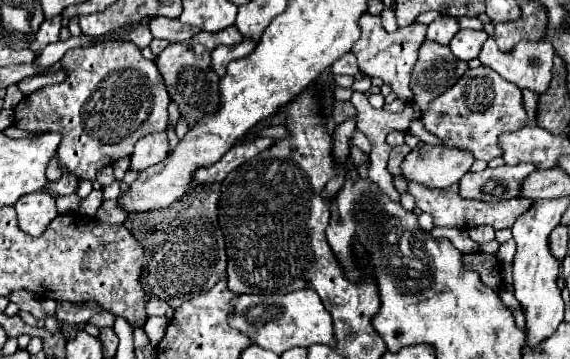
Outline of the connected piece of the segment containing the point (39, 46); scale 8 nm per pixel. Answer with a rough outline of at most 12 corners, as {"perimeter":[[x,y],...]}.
{"perimeter":[[61,16],[45,20],[31,42],[39,54],[47,44],[59,40]]}

